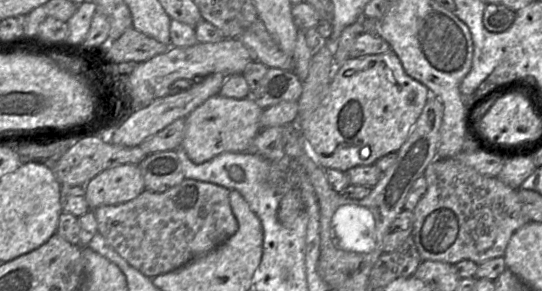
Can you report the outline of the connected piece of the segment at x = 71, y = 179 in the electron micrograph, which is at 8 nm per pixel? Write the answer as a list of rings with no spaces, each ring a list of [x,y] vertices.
[[[91,136],[78,139],[53,167],[53,172],[61,186],[85,185],[100,172],[117,165],[134,164],[139,165],[146,157],[146,153],[140,146],[127,147],[113,144],[108,137]]]

